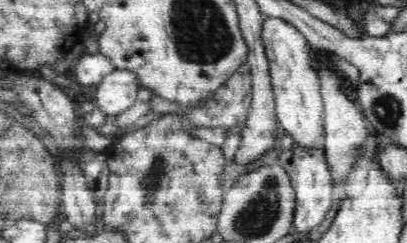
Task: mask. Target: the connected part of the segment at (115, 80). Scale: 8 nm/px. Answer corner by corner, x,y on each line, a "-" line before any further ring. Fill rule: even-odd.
115,68
97,84
97,107
102,113
118,118
136,104
141,87
134,73

